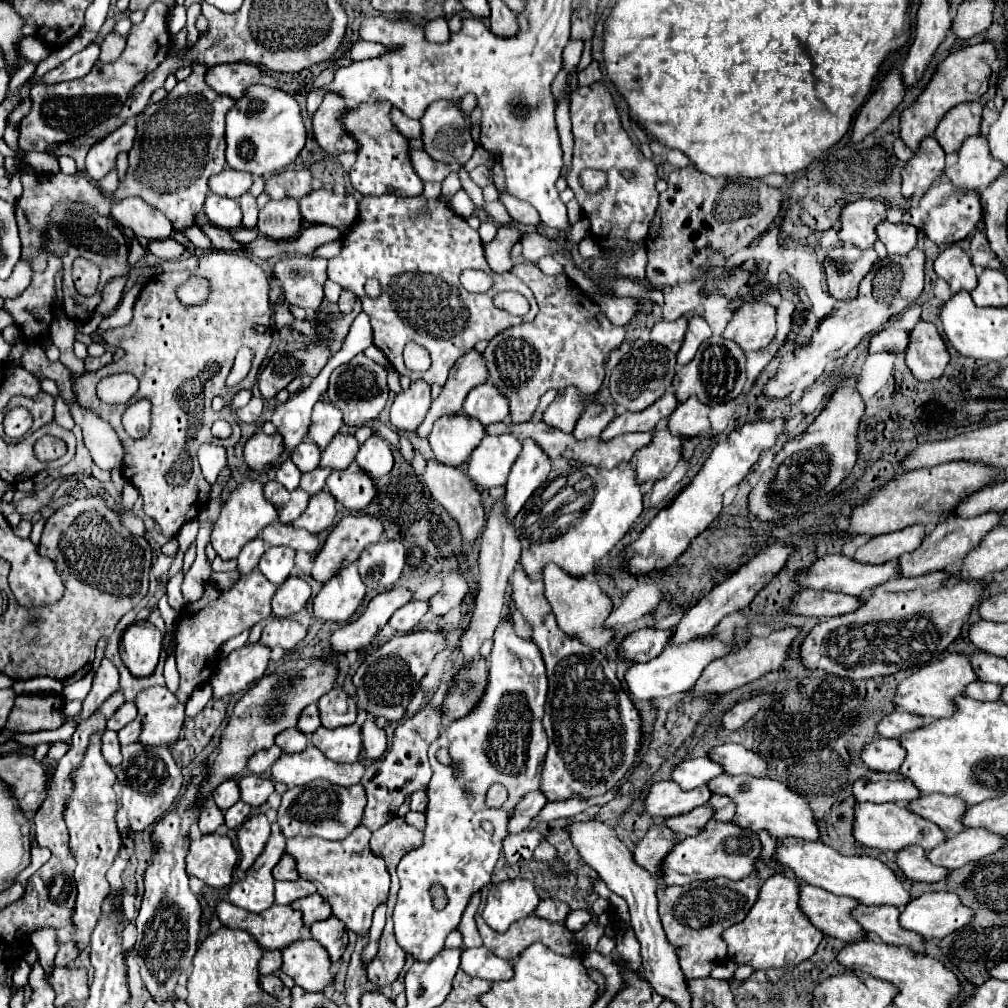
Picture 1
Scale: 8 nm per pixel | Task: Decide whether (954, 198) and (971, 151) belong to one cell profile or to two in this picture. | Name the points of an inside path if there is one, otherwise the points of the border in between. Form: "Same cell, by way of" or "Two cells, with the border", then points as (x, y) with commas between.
Two cells, with the border (950, 181), (951, 184), (955, 186), (955, 188), (962, 188), (964, 191), (979, 192)

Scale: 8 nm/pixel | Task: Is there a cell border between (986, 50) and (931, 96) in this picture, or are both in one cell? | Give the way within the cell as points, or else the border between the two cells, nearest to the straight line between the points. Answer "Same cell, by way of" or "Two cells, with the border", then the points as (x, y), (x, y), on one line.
Same cell, by way of (957, 70)

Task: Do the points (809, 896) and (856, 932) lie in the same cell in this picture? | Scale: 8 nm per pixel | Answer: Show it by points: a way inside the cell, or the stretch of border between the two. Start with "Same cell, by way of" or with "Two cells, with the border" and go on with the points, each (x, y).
Same cell, by way of (817, 907)

